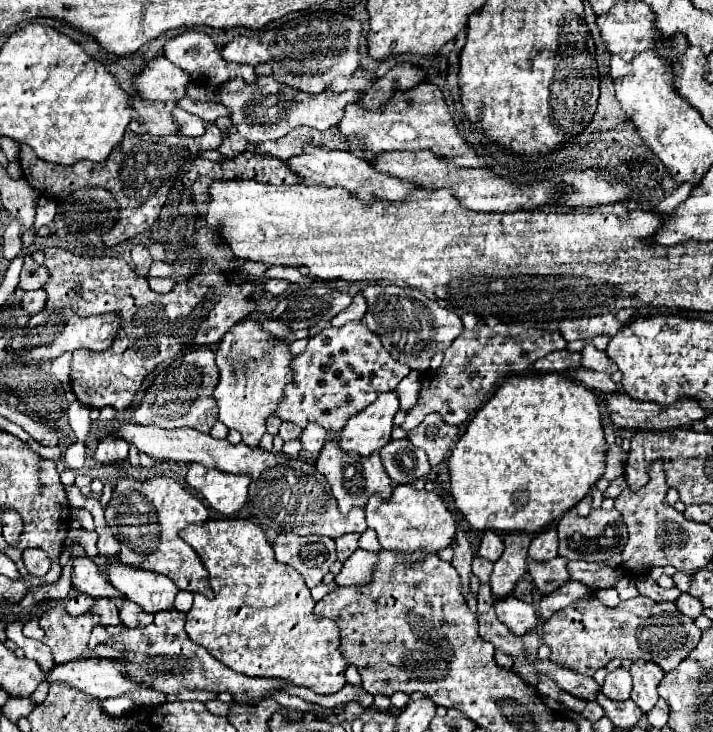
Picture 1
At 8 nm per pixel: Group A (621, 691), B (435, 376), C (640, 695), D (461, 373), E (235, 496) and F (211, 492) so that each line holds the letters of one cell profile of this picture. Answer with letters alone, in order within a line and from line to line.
A
B D
C
E F

